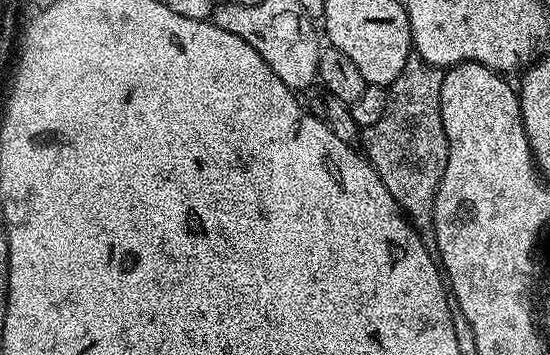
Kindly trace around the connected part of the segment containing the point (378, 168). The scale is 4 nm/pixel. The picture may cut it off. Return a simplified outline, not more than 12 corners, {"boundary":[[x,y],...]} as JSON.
{"boundary":[[413,52],[363,153],[432,255],[441,78]]}

